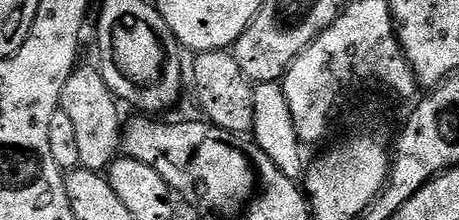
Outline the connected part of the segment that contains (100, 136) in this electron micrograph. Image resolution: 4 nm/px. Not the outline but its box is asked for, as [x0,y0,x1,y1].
[60,66,122,172]

